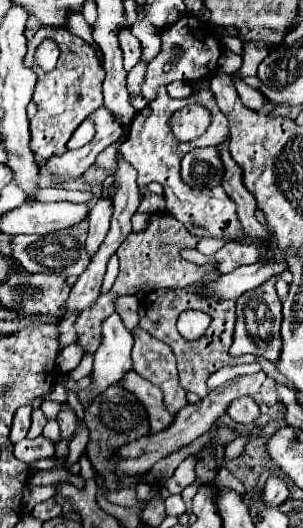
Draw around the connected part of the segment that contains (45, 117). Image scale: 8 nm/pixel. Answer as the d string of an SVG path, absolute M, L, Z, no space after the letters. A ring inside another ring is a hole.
M40 28L33 38L27 43L27 52L24 56L24 64L28 68L34 68L38 74L38 84L34 90L34 104L38 106L36 116L30 120L30 148L38 158L54 156L66 152L66 142L74 134L74 130L88 118L90 112L102 106L102 80L104 80L104 68L98 60L98 50L84 42L82 38L76 38L66 28ZM44 36L50 36L60 46L60 58L52 72L44 74L36 68L34 58L30 54L36 50L36 46L42 42Z

